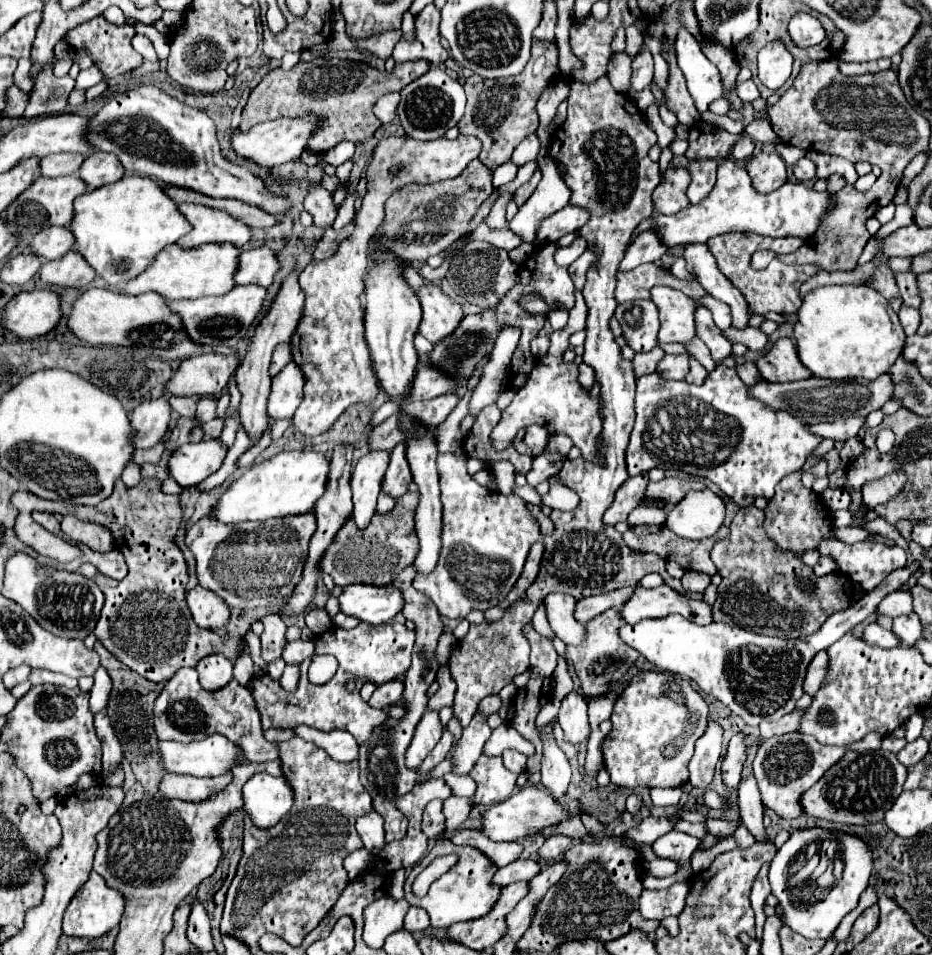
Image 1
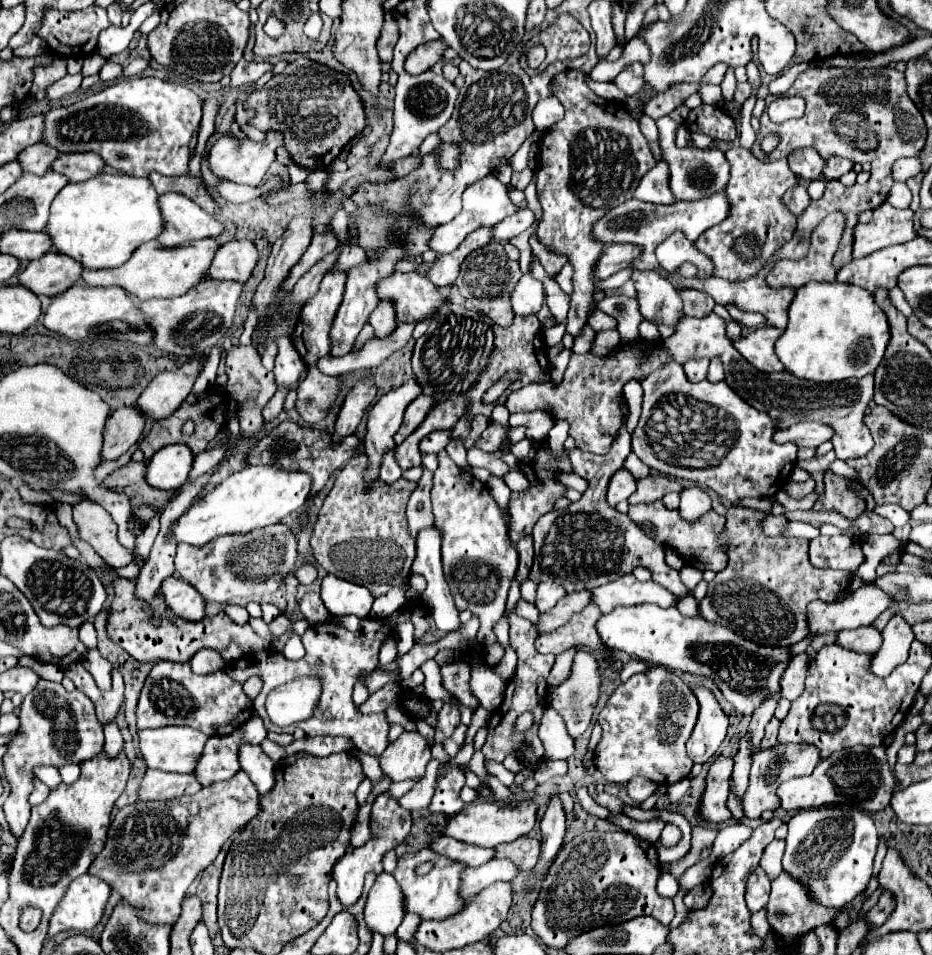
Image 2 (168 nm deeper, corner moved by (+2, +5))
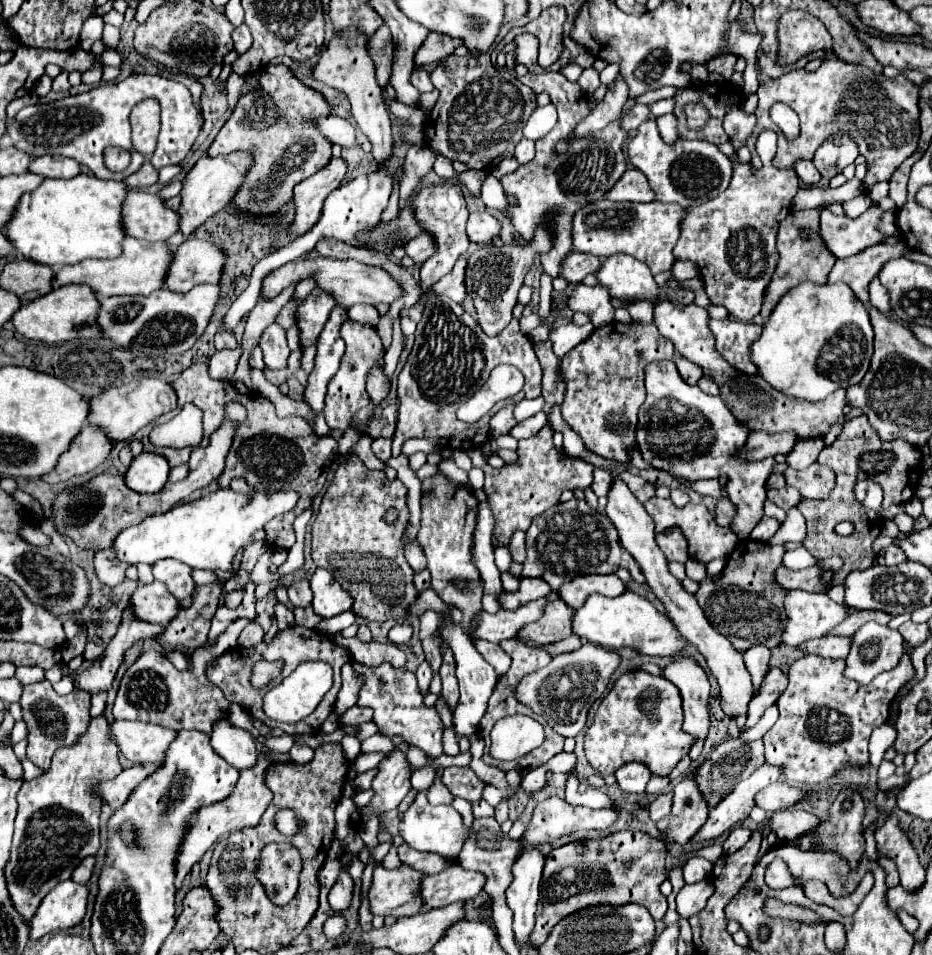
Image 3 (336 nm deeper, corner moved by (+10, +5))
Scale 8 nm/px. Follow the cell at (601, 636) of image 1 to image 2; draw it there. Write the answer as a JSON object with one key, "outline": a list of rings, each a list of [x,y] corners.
{"outline":[[[587,604],[587,608],[573,616],[563,628],[557,628],[549,634],[541,634],[535,640],[535,648],[539,648],[541,654],[561,654],[571,646],[585,646],[587,650],[597,650],[609,656],[607,646],[603,646],[595,630],[595,622],[599,620],[599,616],[599,608],[595,608],[595,604]]]}

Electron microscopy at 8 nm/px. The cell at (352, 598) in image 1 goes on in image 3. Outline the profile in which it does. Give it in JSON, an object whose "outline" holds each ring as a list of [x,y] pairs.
{"outline":[[[323,568],[315,570],[311,578],[311,590],[315,598],[313,608],[321,618],[333,618],[353,606],[353,598],[349,596],[349,592],[345,592],[339,582],[335,582],[333,576]]]}

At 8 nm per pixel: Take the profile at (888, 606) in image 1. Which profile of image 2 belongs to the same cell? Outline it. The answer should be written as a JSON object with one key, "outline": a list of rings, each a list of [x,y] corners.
{"outline":[[[865,586],[843,602],[827,604],[813,600],[813,604],[807,606],[809,634],[821,636],[827,632],[841,632],[845,628],[869,626],[881,612],[891,606],[891,602],[893,598],[875,586]]]}

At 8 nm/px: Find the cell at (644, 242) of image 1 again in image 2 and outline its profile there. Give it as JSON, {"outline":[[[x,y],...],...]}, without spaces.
{"outline":[[[607,244],[603,248],[603,256],[599,258],[599,264],[595,266],[595,276],[599,280],[599,274],[601,274],[601,280],[609,278],[611,274],[623,270],[623,268],[629,268],[631,266],[631,260],[639,256],[639,248],[637,246],[631,246],[631,244]]]}

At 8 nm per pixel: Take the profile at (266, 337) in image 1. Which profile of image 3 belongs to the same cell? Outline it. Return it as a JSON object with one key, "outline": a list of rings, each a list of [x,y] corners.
{"outline":[[[331,160],[327,168],[321,168],[315,176],[309,176],[307,180],[295,186],[293,202],[297,210],[295,210],[295,220],[289,228],[291,240],[303,236],[317,224],[327,196],[341,186],[345,172],[347,166],[343,160]]]}

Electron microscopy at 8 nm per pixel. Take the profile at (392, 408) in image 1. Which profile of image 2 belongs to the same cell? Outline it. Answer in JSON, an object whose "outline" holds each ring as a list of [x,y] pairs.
{"outline":[[[409,380],[401,388],[393,388],[369,412],[367,436],[365,436],[365,454],[369,458],[369,468],[365,470],[365,480],[371,482],[379,476],[379,464],[383,454],[393,448],[393,434],[399,430],[403,412],[415,396],[421,394],[421,388],[415,380]]]}

